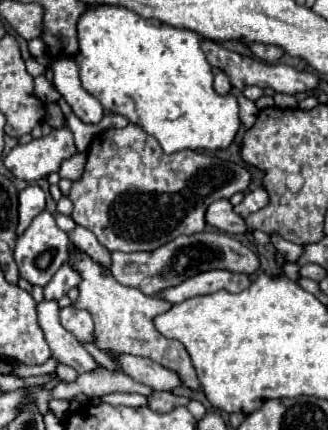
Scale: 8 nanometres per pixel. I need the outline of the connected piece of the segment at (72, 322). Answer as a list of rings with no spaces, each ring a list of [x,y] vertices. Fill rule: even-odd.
[[[67,306],[61,310],[61,324],[79,340],[89,342],[93,340],[93,318],[87,310],[75,310],[73,306]]]

